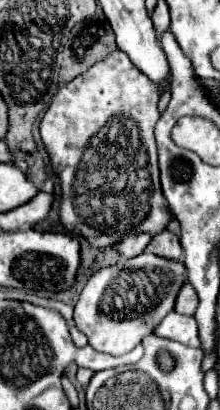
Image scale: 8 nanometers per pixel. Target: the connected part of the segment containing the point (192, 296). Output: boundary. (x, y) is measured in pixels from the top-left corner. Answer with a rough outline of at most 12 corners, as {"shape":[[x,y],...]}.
{"shape":[[187,284],[177,296],[175,312],[193,316],[199,304],[193,286]]}

